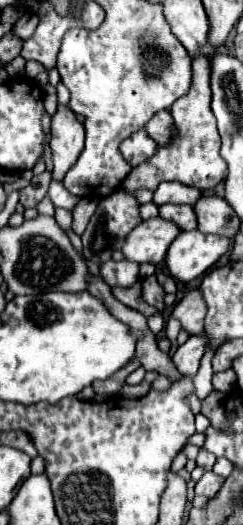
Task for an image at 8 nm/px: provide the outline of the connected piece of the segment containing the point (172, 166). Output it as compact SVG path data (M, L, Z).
M200 56L198 60L192 60L192 86L190 92L170 108L174 122L176 122L176 136L168 146L158 146L156 154L132 168L132 172L124 180L126 190L138 190L158 188L164 180L176 180L186 186L194 186L198 190L212 190L218 182L226 176L226 162L220 156L220 136L216 130L216 120L210 110L210 60L206 56Z

